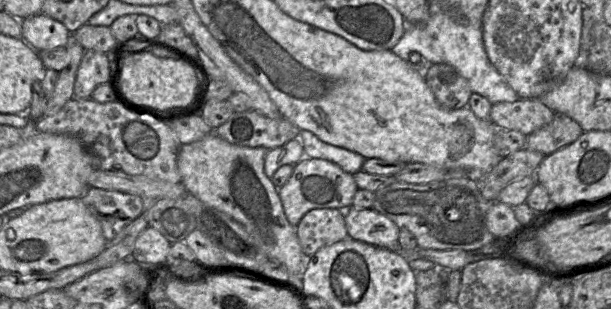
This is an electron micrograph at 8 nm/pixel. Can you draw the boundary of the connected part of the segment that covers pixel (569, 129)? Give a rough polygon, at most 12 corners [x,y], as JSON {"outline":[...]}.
{"outline":[[555,113],[551,123],[527,136],[524,148],[549,155],[583,132]]}

